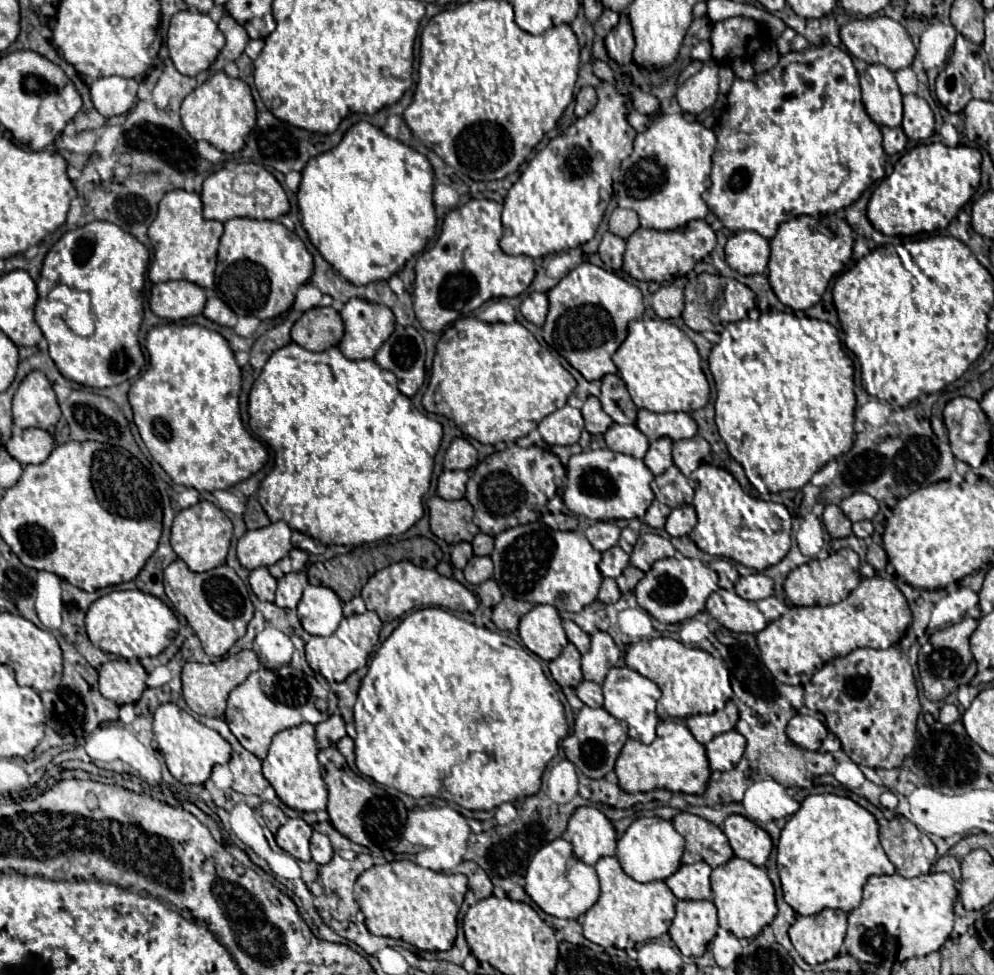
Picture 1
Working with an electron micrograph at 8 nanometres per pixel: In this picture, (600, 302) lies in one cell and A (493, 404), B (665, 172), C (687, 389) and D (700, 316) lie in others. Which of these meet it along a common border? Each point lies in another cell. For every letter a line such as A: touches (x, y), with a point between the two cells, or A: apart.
A: touches (552, 350)
B: apart
C: touches (622, 342)
D: apart

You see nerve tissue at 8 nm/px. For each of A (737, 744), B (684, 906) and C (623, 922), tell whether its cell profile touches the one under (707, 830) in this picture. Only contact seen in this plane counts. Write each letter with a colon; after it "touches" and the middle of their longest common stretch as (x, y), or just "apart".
A: apart
B: apart
C: apart

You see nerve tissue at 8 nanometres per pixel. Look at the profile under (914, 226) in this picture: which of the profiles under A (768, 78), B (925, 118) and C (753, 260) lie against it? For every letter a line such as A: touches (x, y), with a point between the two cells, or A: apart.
A: touches (880, 180)
B: touches (923, 141)
C: apart

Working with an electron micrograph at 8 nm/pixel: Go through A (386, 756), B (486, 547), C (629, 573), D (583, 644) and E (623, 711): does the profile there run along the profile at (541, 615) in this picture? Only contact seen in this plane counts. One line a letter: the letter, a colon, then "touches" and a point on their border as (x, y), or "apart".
A: touches (529, 651)
B: apart
C: apart
D: touches (564, 631)
E: apart

